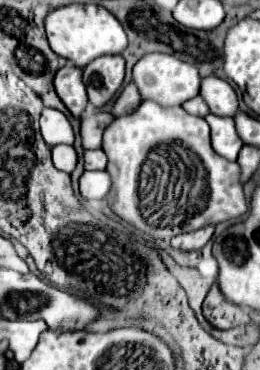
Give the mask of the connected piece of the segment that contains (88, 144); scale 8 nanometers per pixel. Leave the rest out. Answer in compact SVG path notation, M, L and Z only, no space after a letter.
M96 112L92 116L82 116L80 118L80 136L82 136L82 146L92 150L100 148L102 144L102 132L104 128L114 120L110 112Z

